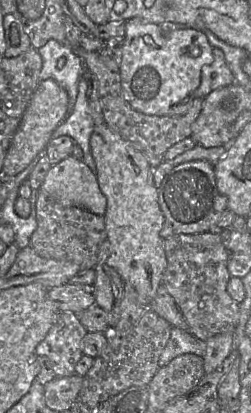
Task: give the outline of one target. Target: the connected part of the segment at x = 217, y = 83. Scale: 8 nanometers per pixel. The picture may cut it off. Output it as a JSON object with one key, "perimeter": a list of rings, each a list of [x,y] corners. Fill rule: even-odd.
{"perimeter":[[[214,47],[213,54],[212,64],[205,66],[202,70],[201,84],[196,92],[196,97],[205,99],[212,91],[235,82],[224,52],[220,48]]]}

